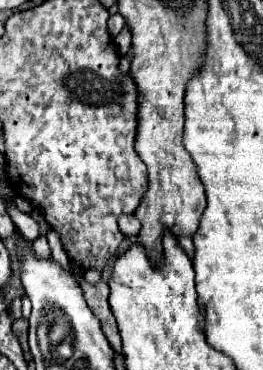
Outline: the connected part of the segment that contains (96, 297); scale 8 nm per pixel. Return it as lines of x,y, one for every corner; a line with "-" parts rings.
82,281
82,291
84,291
84,297
86,297
88,307
98,317
98,321
102,325
102,331
104,331
104,335
108,339
108,343
112,345
114,351
122,353
118,327
116,327
114,315
112,315
110,305
108,305
108,285
104,281
98,281
96,285
90,285
88,281

